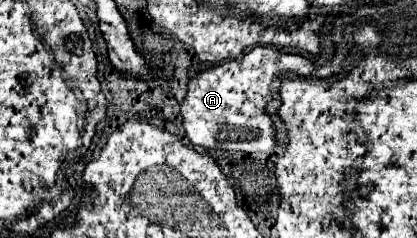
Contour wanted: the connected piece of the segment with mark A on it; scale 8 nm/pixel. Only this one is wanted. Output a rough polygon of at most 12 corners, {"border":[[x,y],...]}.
{"border":[[258,46],[190,80],[186,136],[272,154],[268,86],[304,68]]}

